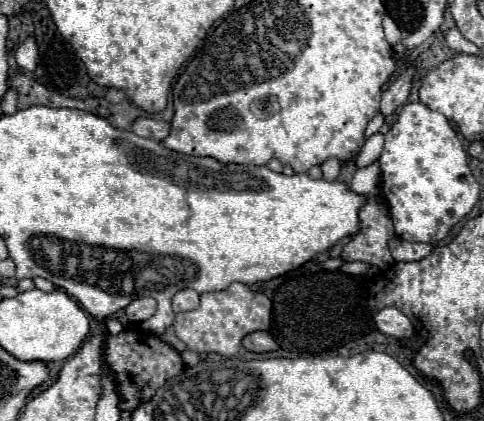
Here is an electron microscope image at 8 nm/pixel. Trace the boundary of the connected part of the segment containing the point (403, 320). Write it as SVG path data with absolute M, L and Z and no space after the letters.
M382 308L380 312L376 312L374 322L376 322L378 330L386 336L408 338L414 334L412 322L398 308Z

